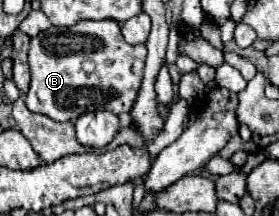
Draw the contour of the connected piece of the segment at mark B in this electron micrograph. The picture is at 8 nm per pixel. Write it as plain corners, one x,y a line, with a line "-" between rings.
85,20
71,28
51,26
31,38
31,86
25,104
31,112
45,114
59,122
71,122
85,112
97,110
127,114
141,88
145,56
147,48
143,44
127,44
119,24
113,20

